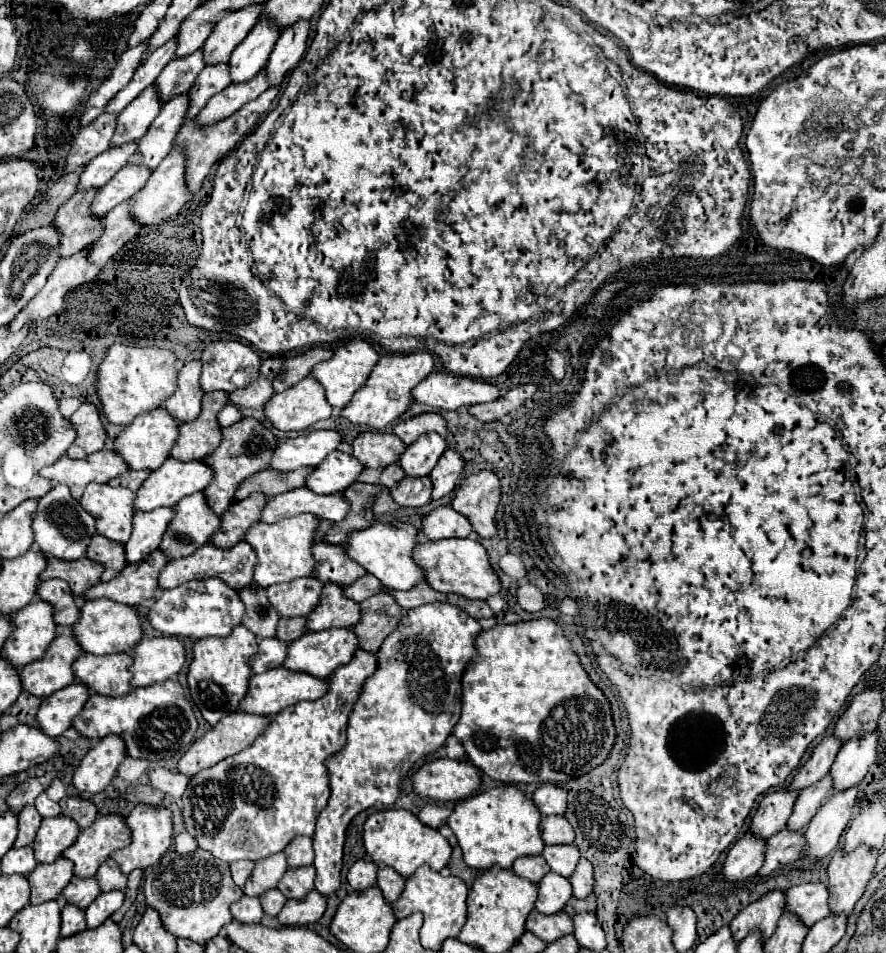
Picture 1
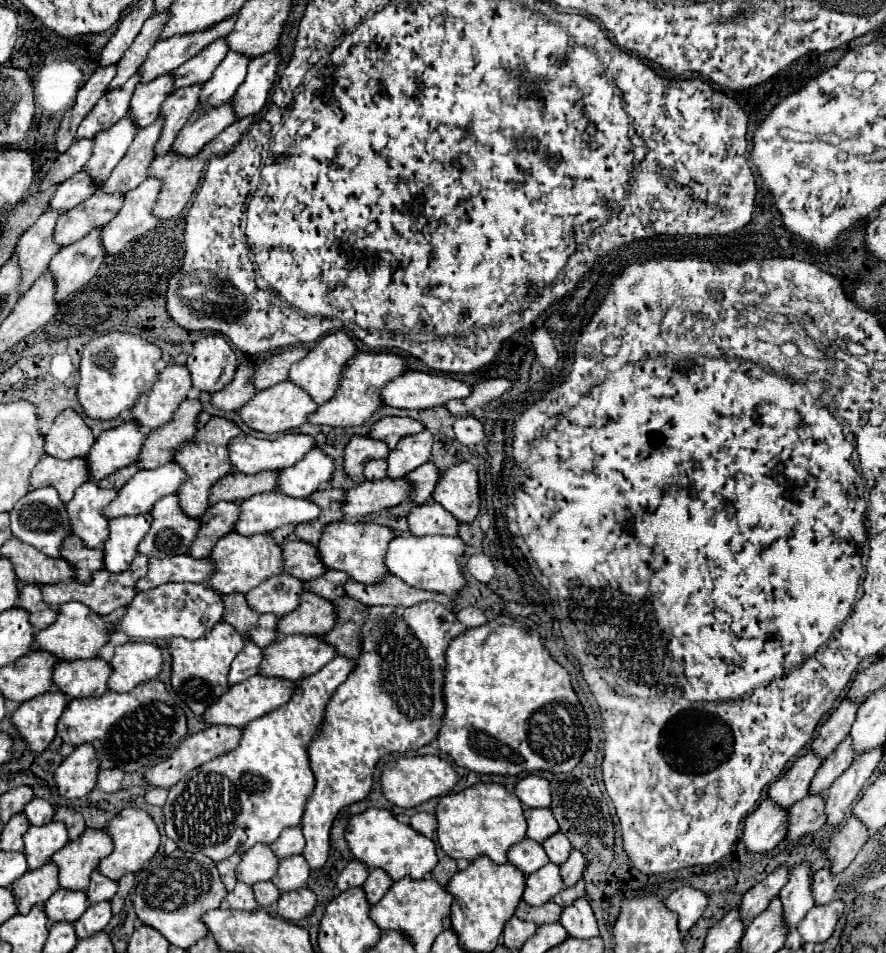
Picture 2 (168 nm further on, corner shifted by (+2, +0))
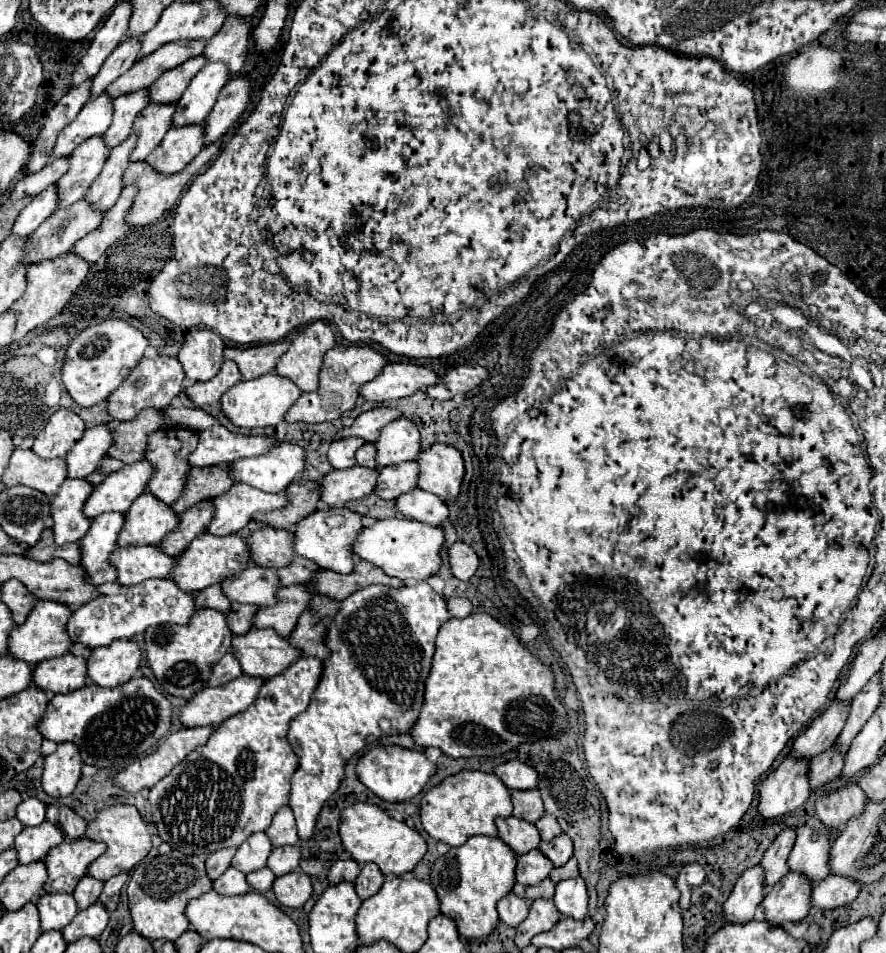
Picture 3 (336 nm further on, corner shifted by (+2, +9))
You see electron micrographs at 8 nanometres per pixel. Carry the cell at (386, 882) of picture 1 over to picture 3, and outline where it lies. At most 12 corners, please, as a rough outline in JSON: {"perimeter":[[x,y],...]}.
{"perimeter":[[364,863],[354,881],[356,895],[368,899],[378,893],[384,875],[376,863]]}

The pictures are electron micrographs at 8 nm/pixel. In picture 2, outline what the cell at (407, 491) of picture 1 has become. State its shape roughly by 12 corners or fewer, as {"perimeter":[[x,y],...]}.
{"perimeter":[[406,478],[364,480],[346,492],[344,514],[370,514],[410,500]]}

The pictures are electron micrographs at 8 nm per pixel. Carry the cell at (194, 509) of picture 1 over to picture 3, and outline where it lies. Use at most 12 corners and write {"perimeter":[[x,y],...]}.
{"perimeter":[[150,493],[124,513],[120,547],[158,545],[178,515]]}

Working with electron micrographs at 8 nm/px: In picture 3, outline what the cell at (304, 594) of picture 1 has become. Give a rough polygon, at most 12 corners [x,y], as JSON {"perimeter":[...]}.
{"perimeter":[[248,565],[222,579],[230,601],[276,605],[276,569]]}

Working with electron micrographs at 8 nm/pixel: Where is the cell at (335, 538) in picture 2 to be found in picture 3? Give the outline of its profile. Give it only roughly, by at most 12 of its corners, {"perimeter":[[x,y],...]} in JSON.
{"perimeter":[[322,507],[294,527],[292,549],[348,573],[362,517]]}

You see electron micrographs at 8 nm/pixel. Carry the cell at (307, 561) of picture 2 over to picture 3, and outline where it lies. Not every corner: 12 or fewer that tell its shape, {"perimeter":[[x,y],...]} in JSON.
{"perimeter":[[260,527],[248,539],[260,567],[286,567],[294,555],[286,529]]}

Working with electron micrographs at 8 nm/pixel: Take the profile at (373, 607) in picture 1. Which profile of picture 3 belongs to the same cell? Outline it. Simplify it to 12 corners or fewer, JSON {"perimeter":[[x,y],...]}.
{"perimeter":[[314,595],[288,637],[304,657],[326,659],[336,601]]}

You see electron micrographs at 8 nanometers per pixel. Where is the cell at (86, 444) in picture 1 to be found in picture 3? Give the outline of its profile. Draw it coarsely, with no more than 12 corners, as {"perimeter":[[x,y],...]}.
{"perimeter":[[58,409],[34,439],[40,459],[64,457],[84,421]]}

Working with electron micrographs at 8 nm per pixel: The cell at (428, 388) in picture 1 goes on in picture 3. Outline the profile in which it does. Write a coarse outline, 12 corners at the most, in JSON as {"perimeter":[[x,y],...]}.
{"perimeter":[[388,363],[360,387],[382,403],[408,397],[440,377],[412,363]]}

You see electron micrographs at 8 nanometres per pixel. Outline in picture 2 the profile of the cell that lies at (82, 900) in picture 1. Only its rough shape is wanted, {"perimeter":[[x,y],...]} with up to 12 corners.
{"perimeter":[[60,888],[46,902],[50,924],[76,922],[88,908],[84,892]]}

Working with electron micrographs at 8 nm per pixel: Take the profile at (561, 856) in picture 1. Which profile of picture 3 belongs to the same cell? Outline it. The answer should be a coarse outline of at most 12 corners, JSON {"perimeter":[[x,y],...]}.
{"perimeter":[[544,813],[534,825],[540,837],[550,841],[562,833],[550,813]]}

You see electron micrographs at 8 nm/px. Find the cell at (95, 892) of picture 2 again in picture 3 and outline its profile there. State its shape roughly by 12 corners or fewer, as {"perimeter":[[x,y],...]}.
{"perimeter":[[84,875],[76,885],[78,909],[96,903],[104,887],[102,881]]}

